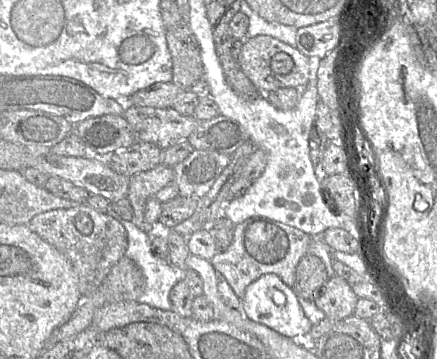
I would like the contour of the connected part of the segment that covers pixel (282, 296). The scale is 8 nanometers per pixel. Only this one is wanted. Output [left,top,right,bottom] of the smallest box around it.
[241,273,313,340]

